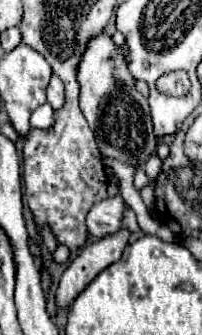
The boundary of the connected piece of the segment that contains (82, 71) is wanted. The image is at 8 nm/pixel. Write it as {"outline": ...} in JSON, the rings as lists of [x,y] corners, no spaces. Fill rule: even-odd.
{"outline":[[[101,32],[89,38],[77,66],[77,82],[81,86],[79,106],[89,122],[89,128],[95,132],[99,152],[107,158],[129,162],[137,168],[143,166],[157,146],[149,104],[147,98],[137,92],[127,60],[109,34]]]}

